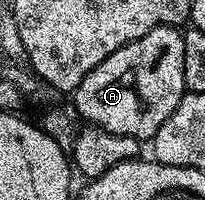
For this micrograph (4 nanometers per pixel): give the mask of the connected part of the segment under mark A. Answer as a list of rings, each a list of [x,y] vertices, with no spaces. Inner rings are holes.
[[[178,26],[154,27],[149,29],[149,33],[145,33],[145,37],[126,43],[124,47],[105,57],[105,61],[101,61],[101,65],[97,65],[97,69],[93,69],[73,92],[73,107],[82,118],[83,115],[87,118],[84,120],[90,126],[100,127],[114,135],[151,141],[154,140],[157,129],[161,129],[161,125],[169,121],[173,109],[177,109],[186,91],[183,31]]]

